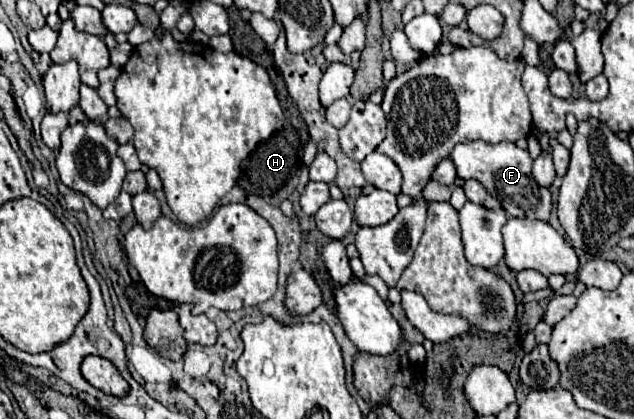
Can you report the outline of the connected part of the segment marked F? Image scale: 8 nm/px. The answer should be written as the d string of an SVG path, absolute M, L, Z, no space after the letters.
M484 141L460 143L452 151L452 161L456 165L460 179L478 179L486 191L496 197L502 207L512 217L532 217L548 221L552 213L552 193L546 187L538 187L532 177L532 157L526 149L520 149L516 143L498 143L488 145Z

